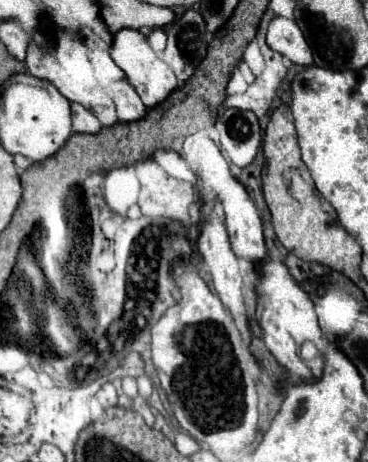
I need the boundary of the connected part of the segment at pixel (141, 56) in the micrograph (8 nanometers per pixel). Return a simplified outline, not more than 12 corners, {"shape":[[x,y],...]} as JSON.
{"shape":[[140,30],[114,32],[110,58],[148,108],[178,86]]}

